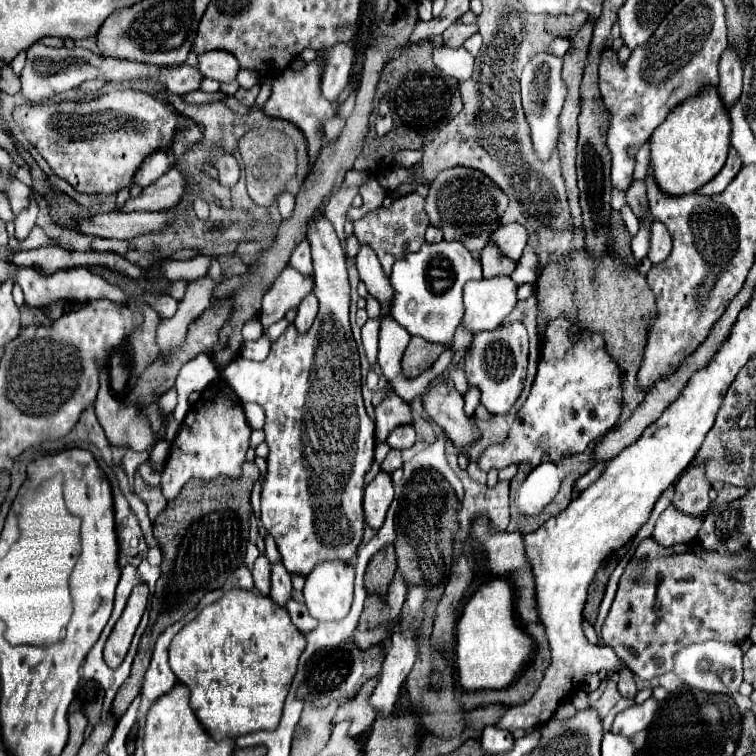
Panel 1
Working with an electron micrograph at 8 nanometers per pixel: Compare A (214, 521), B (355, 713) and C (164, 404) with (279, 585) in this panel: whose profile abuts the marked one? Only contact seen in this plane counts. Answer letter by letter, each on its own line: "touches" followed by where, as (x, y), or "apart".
A: apart
B: apart
C: apart

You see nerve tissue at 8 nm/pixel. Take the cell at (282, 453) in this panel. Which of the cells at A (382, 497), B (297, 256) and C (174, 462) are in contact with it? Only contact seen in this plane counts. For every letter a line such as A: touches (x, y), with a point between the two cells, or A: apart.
A: touches (362, 504)
B: touches (310, 255)
C: touches (232, 390)

